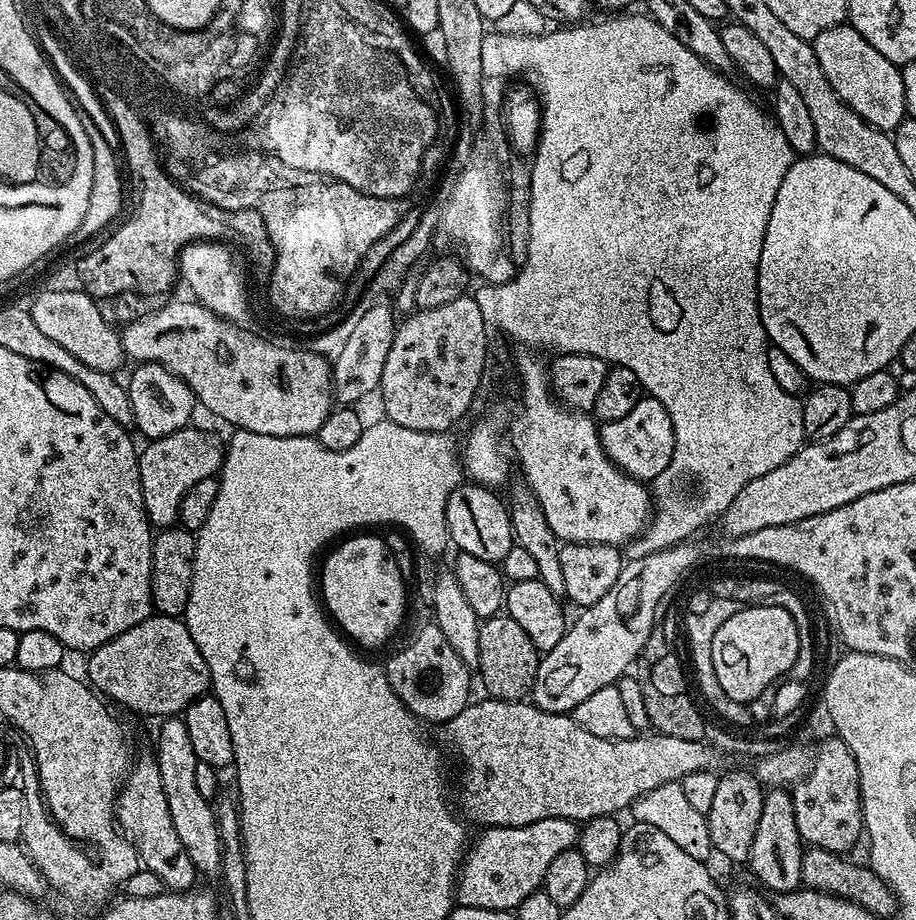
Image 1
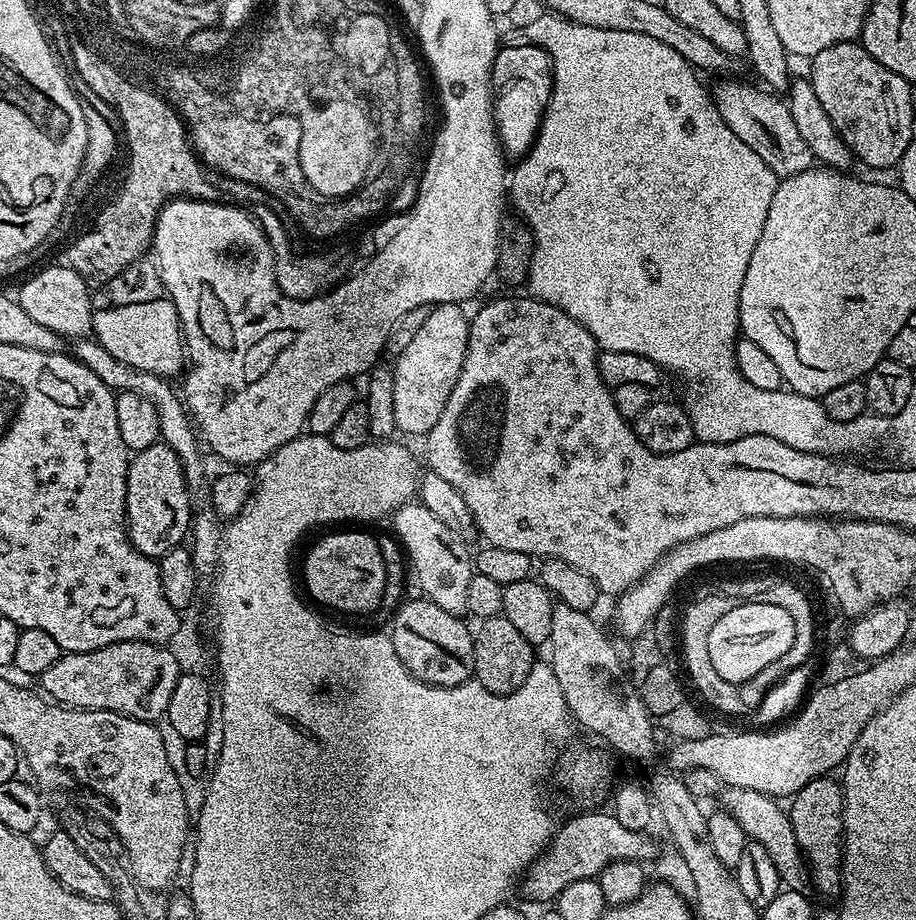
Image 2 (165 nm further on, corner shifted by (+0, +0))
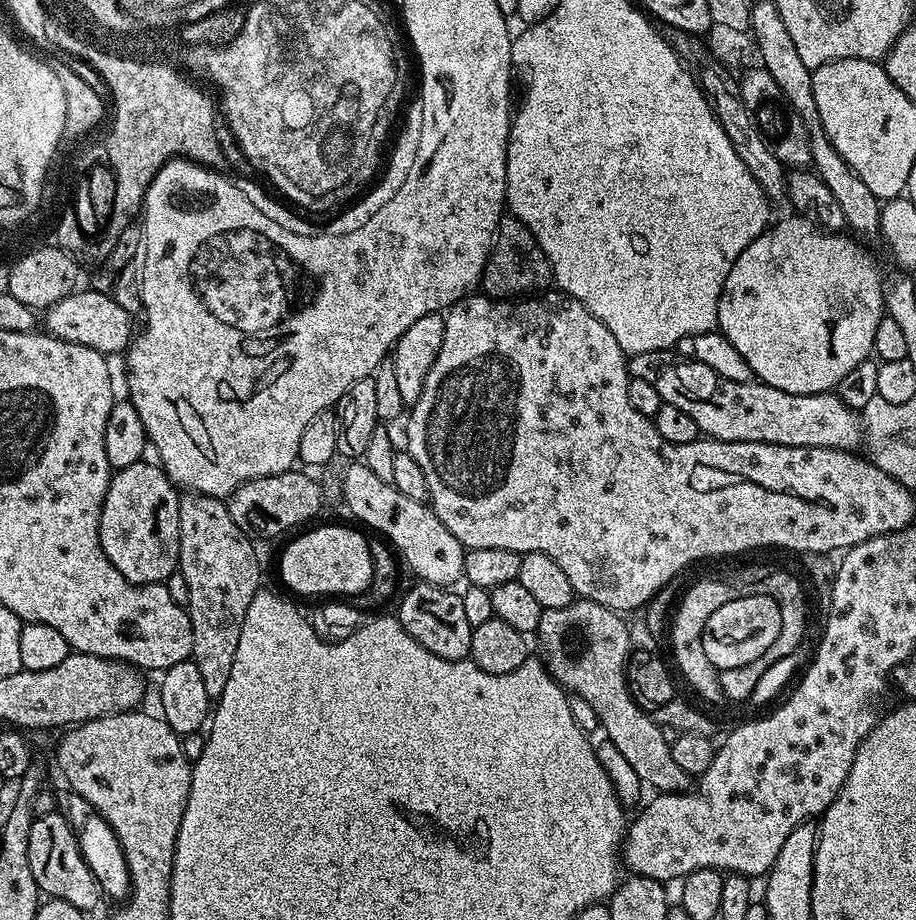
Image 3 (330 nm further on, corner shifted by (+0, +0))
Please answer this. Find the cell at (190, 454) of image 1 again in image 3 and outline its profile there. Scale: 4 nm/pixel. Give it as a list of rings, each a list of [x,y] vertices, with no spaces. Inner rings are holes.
[[[145,458],[134,462],[134,466],[126,466],[113,471],[112,481],[108,484],[106,498],[102,502],[100,515],[100,545],[110,558],[114,570],[122,574],[132,584],[162,584],[172,577],[180,563],[180,497],[177,485],[166,475],[159,463]]]

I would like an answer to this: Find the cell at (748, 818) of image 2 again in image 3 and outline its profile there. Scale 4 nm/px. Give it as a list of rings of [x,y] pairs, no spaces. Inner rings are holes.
[[[575,599],[570,606],[562,606],[558,610],[546,608],[538,622],[534,636],[540,639],[542,659],[552,679],[567,690],[573,697],[581,696],[592,707],[594,715],[600,719],[604,727],[606,740],[613,743],[618,751],[630,762],[634,773],[638,774],[641,785],[648,784],[657,793],[686,792],[693,787],[694,780],[681,770],[674,762],[672,745],[663,740],[660,725],[653,722],[649,716],[637,706],[632,691],[628,689],[628,628],[624,625],[625,617],[619,612],[611,612],[606,606],[598,606],[598,602]]]

